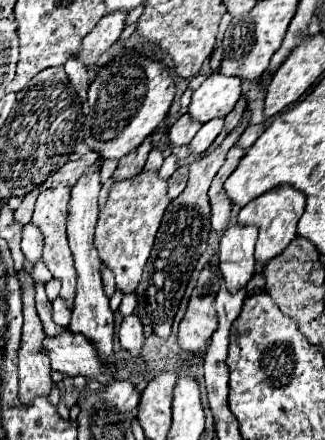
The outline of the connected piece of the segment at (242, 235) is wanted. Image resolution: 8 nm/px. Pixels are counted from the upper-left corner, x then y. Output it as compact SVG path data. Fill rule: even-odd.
M232 225L224 231L218 249L218 267L230 293L246 287L254 275L254 243L258 227L254 225Z

